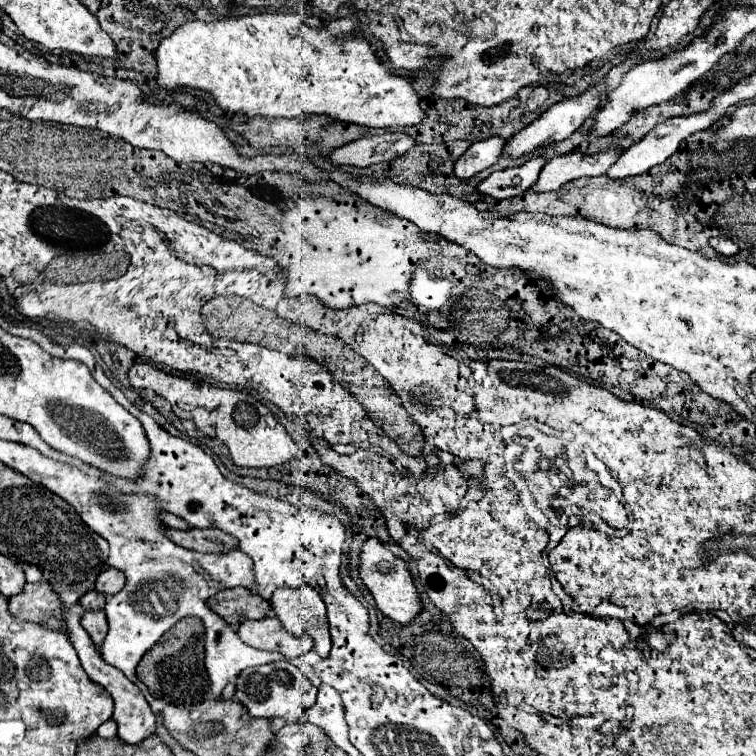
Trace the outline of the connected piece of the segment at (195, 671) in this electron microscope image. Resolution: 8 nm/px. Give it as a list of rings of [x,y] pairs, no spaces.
[[[196,617],[178,621],[172,631],[164,633],[162,639],[140,659],[136,677],[148,687],[152,697],[164,699],[174,705],[200,703],[208,693],[208,675],[204,669],[204,625]]]

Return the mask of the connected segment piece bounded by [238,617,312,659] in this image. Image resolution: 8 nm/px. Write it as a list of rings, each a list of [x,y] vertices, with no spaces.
[[[276,617],[244,621],[238,627],[238,637],[242,637],[242,641],[250,647],[256,647],[262,651],[278,651],[286,659],[300,657],[302,653],[312,649],[310,637],[296,637],[296,635],[284,631]]]

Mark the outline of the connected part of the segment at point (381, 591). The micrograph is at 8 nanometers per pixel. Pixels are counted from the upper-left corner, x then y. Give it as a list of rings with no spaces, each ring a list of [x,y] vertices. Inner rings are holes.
[[[376,537],[366,539],[366,543],[360,549],[360,563],[358,563],[358,575],[362,583],[372,593],[376,607],[392,621],[398,621],[402,625],[410,623],[420,613],[420,599],[416,593],[416,585],[412,581],[412,575],[408,571],[408,565],[392,555]]]

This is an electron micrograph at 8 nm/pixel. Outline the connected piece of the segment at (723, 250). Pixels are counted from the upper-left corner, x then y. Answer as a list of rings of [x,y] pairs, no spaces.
[[[724,237],[710,239],[710,245],[712,245],[712,249],[716,249],[724,257],[732,257],[732,255],[738,253],[738,245],[734,241],[730,241],[730,239],[724,239]]]

